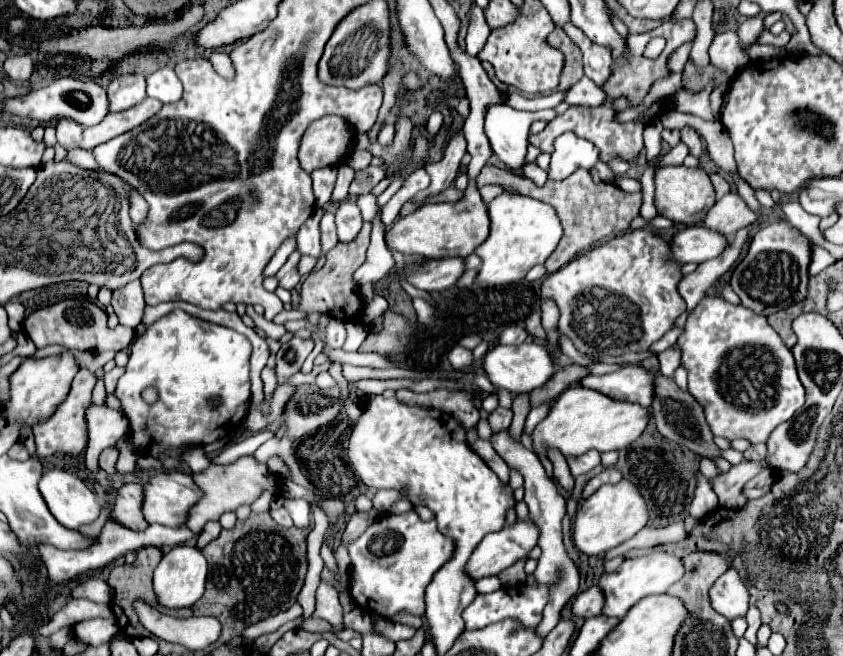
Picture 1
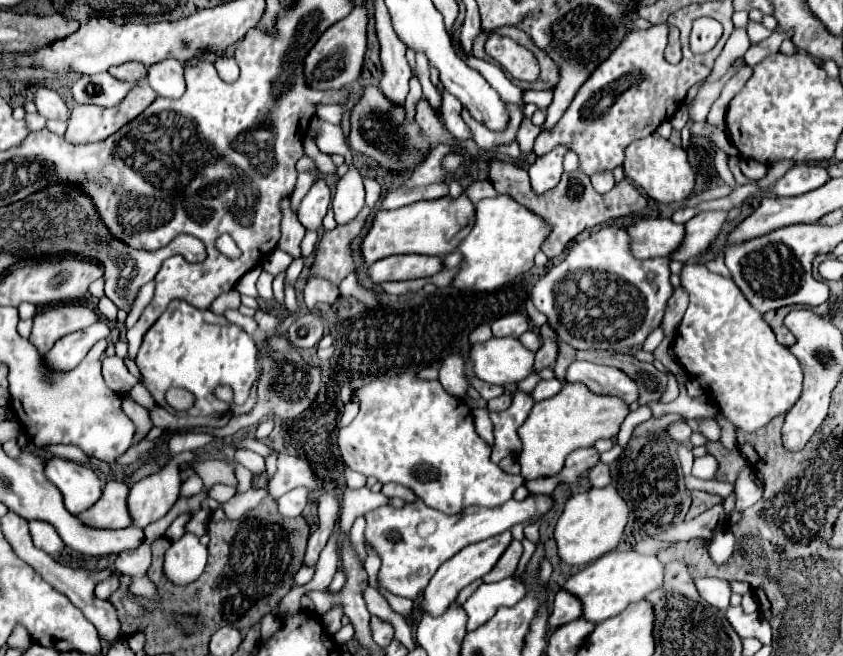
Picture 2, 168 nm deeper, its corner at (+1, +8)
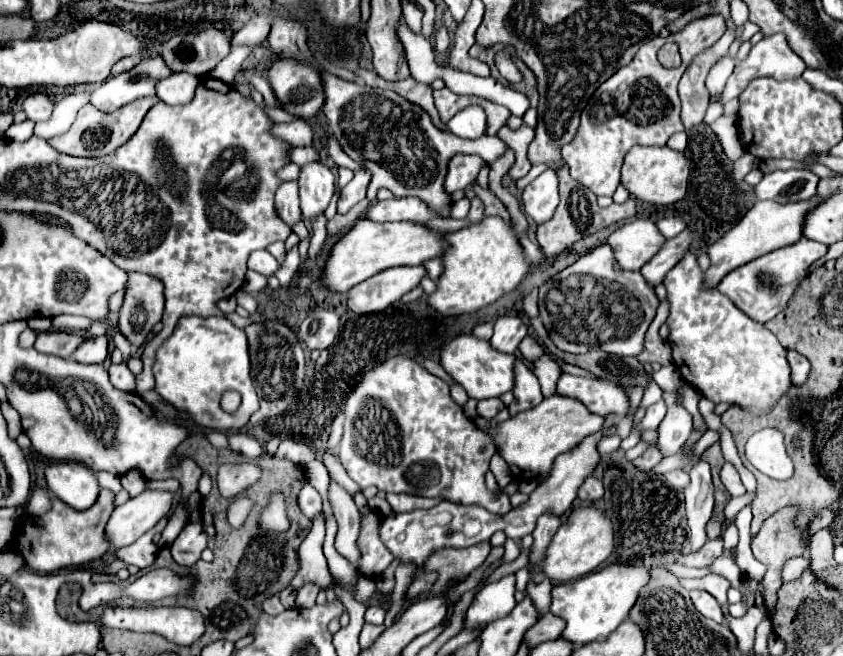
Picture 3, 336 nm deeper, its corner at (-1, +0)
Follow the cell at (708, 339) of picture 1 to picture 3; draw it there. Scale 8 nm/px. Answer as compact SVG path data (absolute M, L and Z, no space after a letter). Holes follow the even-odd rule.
M693 253L667 273L665 285L671 303L669 345L681 377L715 405L727 403L755 417L767 415L793 385L787 353L775 335L747 317L717 287L709 287Z

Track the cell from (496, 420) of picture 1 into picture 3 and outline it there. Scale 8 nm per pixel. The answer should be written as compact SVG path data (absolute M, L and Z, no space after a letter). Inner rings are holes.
M483 399L477 405L477 413L485 419L493 419L505 405L501 403L501 399Z

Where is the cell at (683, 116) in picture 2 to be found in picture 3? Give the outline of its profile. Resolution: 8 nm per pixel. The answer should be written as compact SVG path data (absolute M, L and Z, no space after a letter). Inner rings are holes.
M727 31L711 49L703 51L701 55L695 57L695 61L687 67L687 71L683 73L681 81L679 81L679 97L683 101L683 109L681 109L681 121L685 125L685 131L689 131L691 127L699 125L705 111L707 111L707 105L709 105L709 93L705 89L705 77L711 69L711 65L727 55L727 49L729 45L733 43L737 35Z

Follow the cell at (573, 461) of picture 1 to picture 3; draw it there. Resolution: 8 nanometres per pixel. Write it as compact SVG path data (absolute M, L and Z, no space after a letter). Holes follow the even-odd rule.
M619 435L605 437L605 439L601 439L601 441L599 441L597 451L599 451L599 455L609 455L609 453L613 453L613 451L617 451L617 449L619 449L619 443L621 443L621 437L619 437Z

